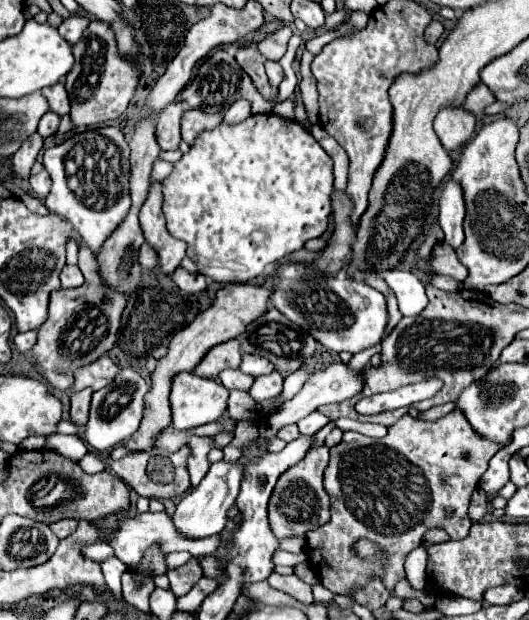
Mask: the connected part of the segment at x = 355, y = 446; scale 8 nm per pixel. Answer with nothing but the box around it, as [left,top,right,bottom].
[307,410,501,594]

